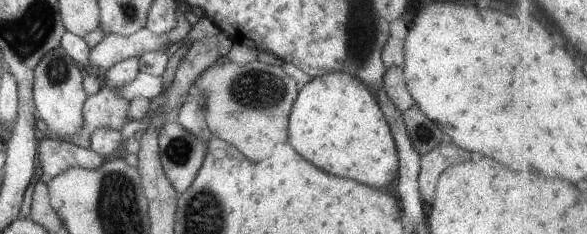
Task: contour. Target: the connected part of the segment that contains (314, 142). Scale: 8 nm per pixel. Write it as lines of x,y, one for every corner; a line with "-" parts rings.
345,71
328,72
299,87
287,118
287,141
304,160
338,178
386,188
397,175
395,142
379,104
363,81

